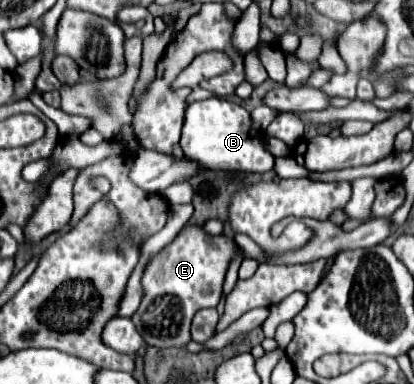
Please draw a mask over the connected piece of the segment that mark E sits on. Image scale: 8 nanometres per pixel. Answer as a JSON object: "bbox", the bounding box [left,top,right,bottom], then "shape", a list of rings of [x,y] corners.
{"bbox":[131,225,243,347],"shape":[[[185,225],[179,231],[179,235],[171,241],[171,245],[167,245],[167,249],[161,249],[155,257],[151,257],[151,261],[143,269],[143,277],[141,277],[143,301],[131,317],[143,341],[153,347],[185,347],[191,341],[189,327],[193,315],[203,307],[217,307],[217,303],[221,301],[221,287],[225,273],[229,269],[229,263],[237,255],[243,255],[243,249],[235,243],[233,237],[225,237],[225,235],[213,237],[205,233],[203,227],[199,225]]]}

